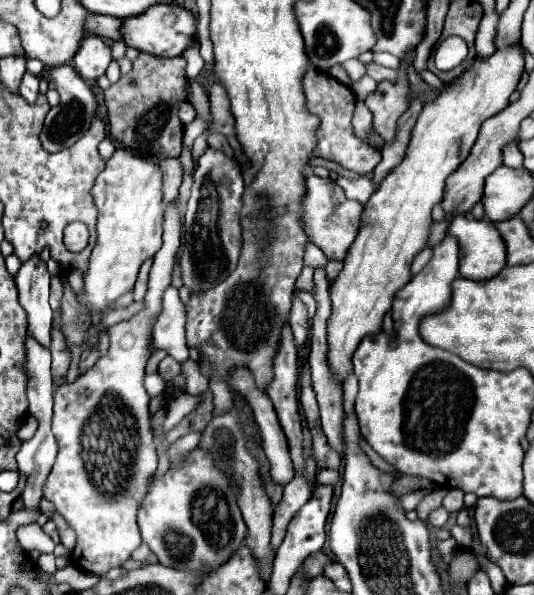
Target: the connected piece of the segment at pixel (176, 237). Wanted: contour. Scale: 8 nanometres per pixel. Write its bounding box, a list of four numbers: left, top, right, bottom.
[44,206,180,576]

